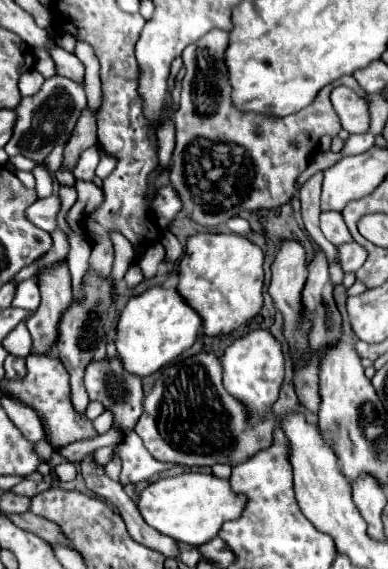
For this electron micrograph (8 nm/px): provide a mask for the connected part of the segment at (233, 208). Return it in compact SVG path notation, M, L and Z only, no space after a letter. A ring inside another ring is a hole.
M212 30L182 52L186 74L182 78L180 108L174 114L176 150L172 154L170 182L178 190L188 216L202 226L218 226L242 210L278 208L294 194L294 180L320 150L322 136L338 136L338 114L330 104L332 88L344 84L358 96L364 90L352 76L342 76L324 86L312 104L296 114L276 118L238 112L230 100L226 68L228 32Z

